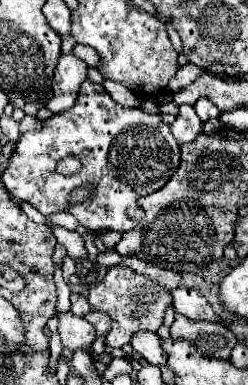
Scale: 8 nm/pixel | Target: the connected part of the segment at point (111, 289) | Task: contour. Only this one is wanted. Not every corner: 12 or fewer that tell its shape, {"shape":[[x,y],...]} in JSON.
{"shape":[[125,265],[89,289],[95,311],[113,319],[105,337],[125,347],[137,331],[157,333],[173,299]]}

